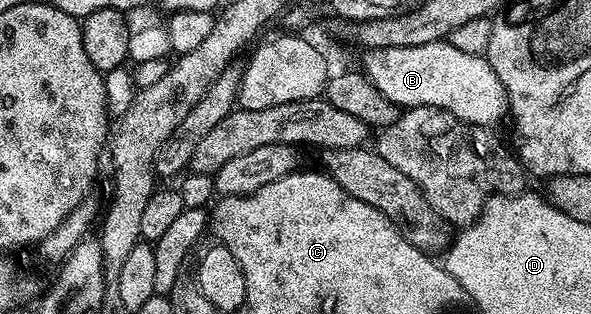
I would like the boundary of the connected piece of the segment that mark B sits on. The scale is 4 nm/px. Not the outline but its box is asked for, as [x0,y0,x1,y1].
[366,39,508,127]

